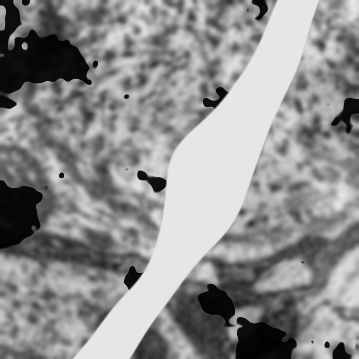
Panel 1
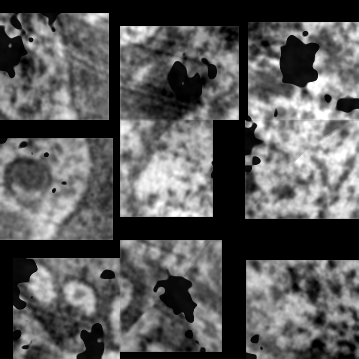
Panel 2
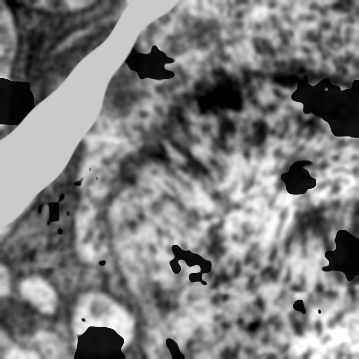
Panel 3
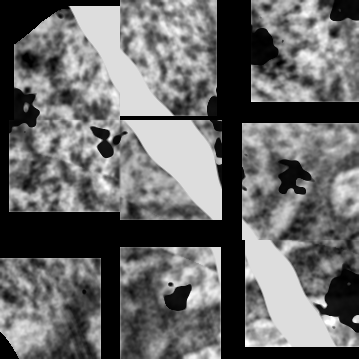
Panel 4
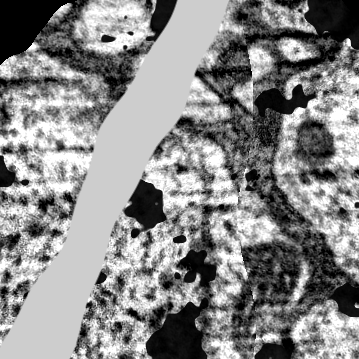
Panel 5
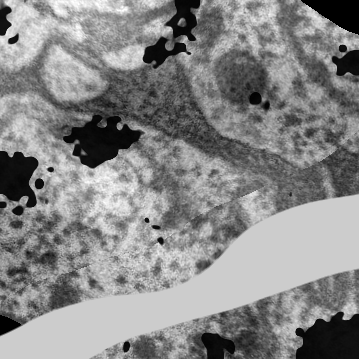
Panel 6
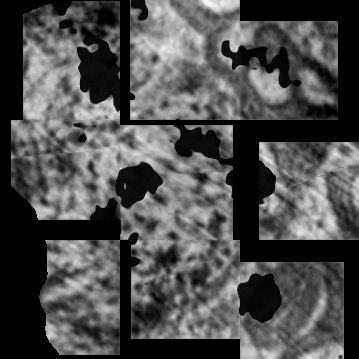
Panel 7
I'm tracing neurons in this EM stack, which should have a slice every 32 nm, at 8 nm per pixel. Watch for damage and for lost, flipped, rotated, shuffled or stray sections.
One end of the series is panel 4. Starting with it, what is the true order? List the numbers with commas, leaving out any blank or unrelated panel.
4, 2, 3, 6, 7, 5, 1

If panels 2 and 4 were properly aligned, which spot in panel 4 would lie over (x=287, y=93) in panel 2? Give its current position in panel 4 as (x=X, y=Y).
(x=90, y=181)

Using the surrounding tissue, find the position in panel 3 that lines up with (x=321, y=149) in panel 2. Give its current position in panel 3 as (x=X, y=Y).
(x=254, y=232)

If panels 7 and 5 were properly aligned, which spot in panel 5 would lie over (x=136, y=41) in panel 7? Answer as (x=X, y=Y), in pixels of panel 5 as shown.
(x=26, y=104)

